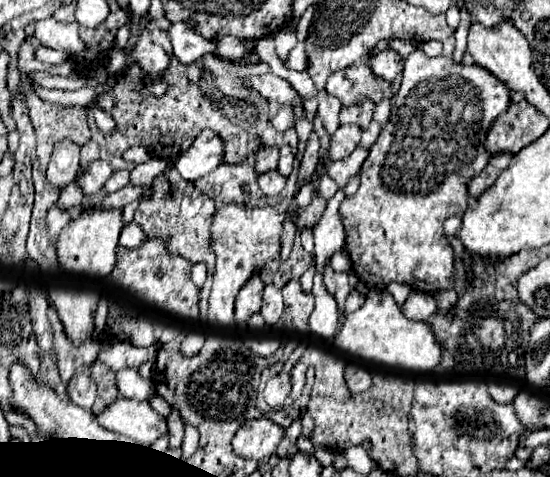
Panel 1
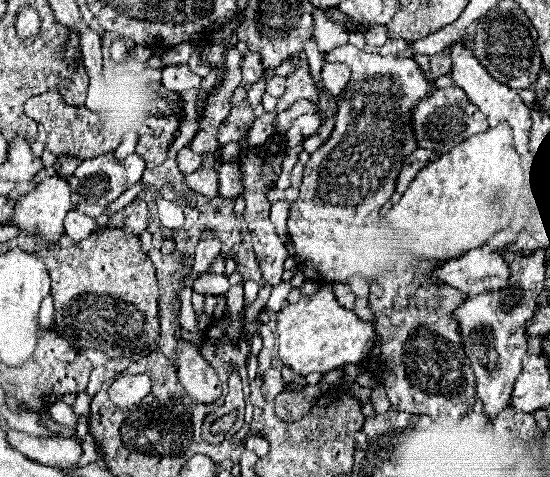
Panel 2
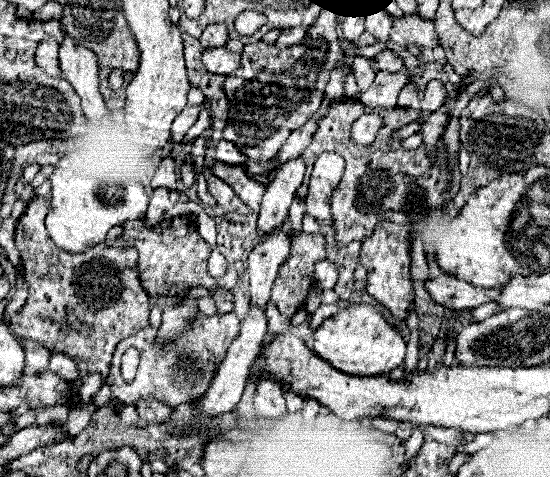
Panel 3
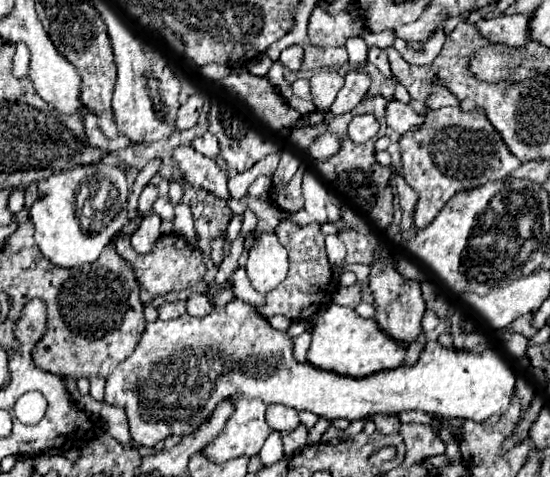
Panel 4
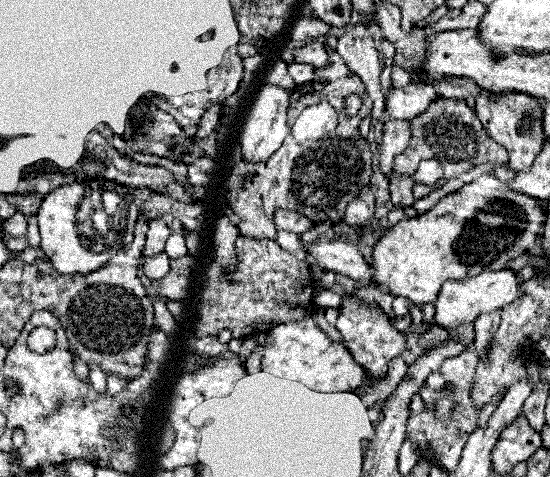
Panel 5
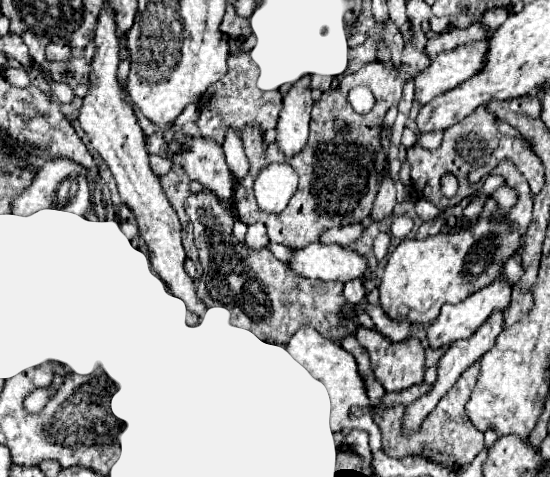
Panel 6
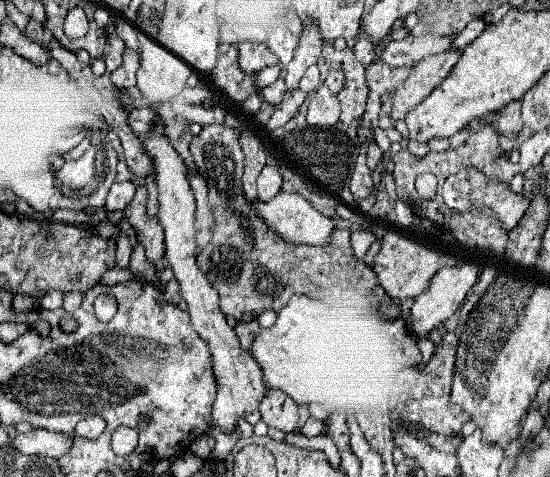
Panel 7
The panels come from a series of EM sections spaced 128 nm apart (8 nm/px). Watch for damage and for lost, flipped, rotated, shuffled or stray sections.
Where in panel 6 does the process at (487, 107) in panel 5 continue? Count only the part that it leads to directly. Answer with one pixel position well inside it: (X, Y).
(516, 151)

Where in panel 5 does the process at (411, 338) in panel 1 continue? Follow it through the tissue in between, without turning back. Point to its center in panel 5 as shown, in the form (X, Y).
(297, 357)

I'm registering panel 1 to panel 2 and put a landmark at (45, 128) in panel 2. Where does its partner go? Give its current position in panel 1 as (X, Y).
(103, 129)

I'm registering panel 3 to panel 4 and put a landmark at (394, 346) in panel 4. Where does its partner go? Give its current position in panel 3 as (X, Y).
(389, 355)

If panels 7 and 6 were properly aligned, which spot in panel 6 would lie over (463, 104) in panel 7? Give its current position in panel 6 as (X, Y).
(476, 100)

